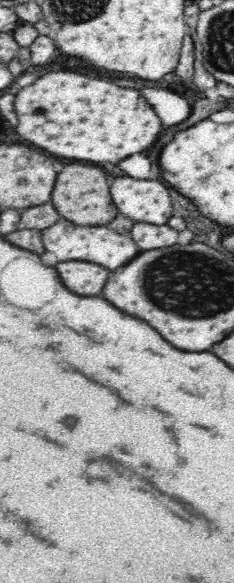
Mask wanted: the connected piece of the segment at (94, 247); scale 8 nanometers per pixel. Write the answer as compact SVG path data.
M60 221L60 223L44 229L42 239L44 239L46 251L54 253L54 257L58 261L90 261L90 263L98 263L112 271L130 263L138 255L138 247L132 241L132 237L114 233L106 227L80 227L70 221Z

